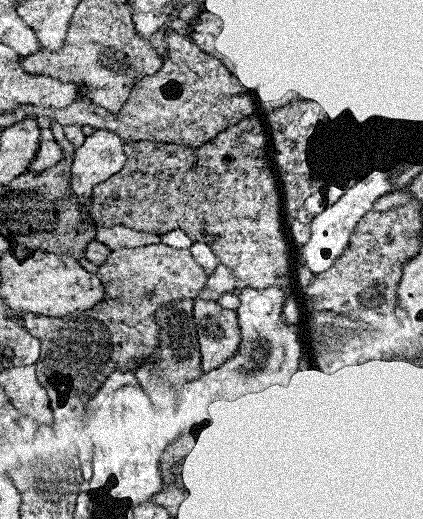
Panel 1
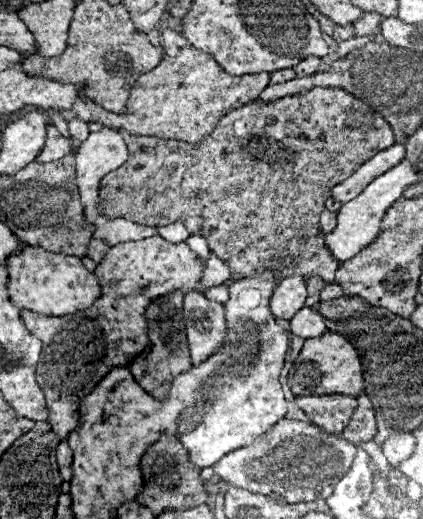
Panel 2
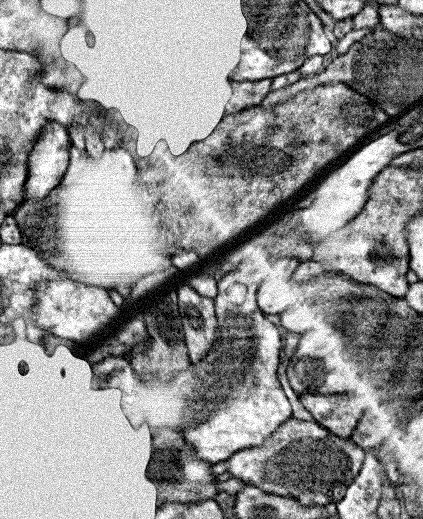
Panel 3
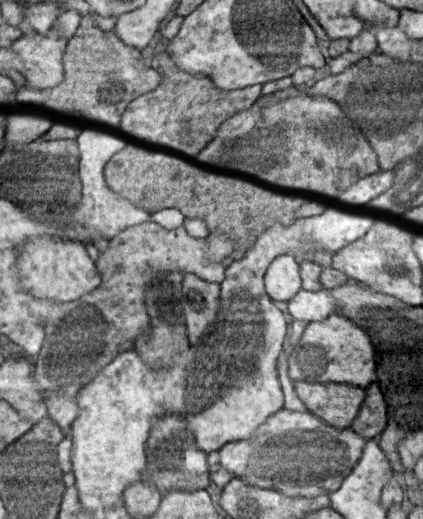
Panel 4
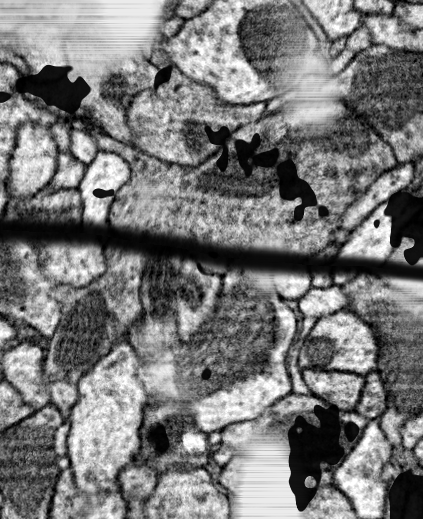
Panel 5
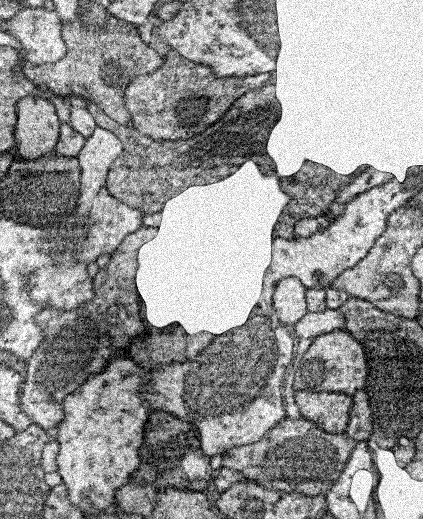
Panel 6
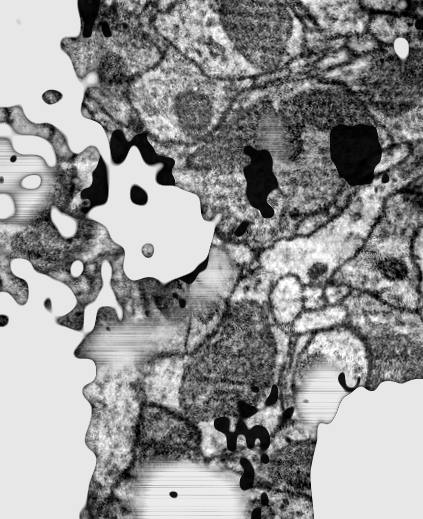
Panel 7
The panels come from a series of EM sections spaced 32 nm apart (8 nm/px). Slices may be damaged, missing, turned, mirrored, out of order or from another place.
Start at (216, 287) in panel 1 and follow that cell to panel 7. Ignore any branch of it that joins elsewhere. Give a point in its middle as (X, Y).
(237, 254)

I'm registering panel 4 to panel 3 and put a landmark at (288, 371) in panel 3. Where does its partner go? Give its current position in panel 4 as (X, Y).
(289, 359)

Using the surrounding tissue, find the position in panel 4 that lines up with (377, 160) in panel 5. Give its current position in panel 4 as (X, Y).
(361, 164)

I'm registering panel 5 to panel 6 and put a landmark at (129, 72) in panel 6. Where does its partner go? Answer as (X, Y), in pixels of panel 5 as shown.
(131, 88)

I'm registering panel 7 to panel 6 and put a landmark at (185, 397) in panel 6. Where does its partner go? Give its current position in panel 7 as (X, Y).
(182, 395)

